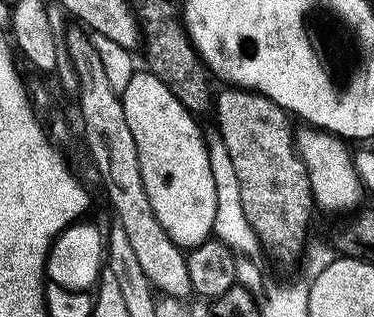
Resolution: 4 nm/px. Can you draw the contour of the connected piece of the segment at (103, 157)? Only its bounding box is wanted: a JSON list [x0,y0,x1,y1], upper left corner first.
[65,28,193,300]

